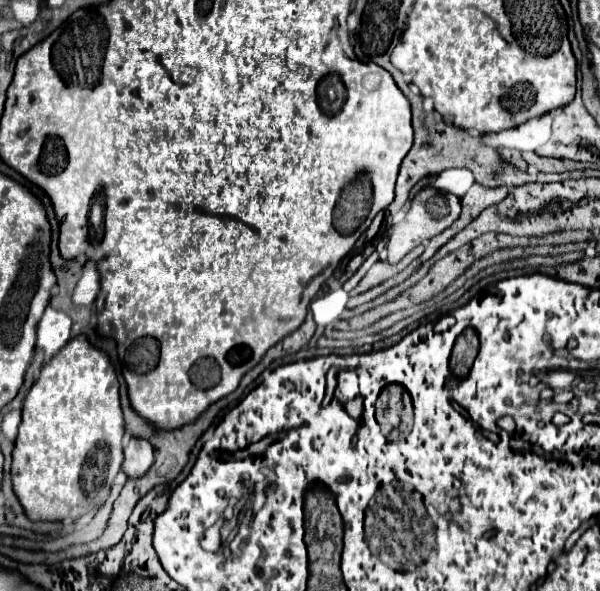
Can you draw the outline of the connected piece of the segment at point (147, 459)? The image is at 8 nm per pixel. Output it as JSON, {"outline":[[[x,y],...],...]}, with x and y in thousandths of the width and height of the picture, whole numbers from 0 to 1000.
{"outline":[[[220,738],[207,758],[207,785],[203,785],[207,799],[217,809],[230,809],[253,785],[257,785],[257,755],[240,741]]]}

